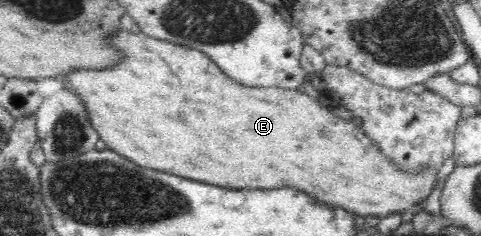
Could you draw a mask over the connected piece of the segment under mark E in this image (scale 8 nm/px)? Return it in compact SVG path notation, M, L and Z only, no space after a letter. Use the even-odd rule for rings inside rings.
M121 29L111 39L112 44L126 54L124 59L116 67L103 71L77 70L75 74L67 75L64 87L81 94L91 124L107 148L113 148L113 152L119 152L143 168L159 168L161 172L173 172L189 180L201 180L223 188L267 190L293 186L315 198L317 203L341 206L346 212L357 214L356 218L363 216L365 219L402 214L415 208L419 202L423 202L425 210L425 200L439 184L439 168L425 166L417 172L401 170L361 126L355 128L352 121L335 116L332 105L322 105L297 89L289 91L243 85L235 78L225 76L221 67L211 62L211 57L204 52L159 40L143 32L131 33Z

